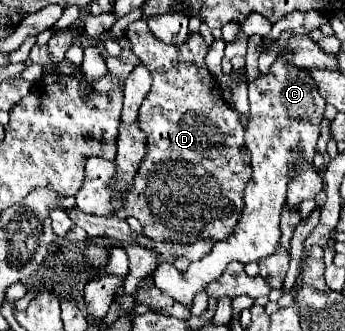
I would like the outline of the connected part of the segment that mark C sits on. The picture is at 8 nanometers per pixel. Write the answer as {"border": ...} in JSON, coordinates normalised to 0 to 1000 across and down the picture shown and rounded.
{"border":[[[826,160],[797,178],[774,227],[751,227],[739,245],[722,245],[716,263],[728,347],[710,390],[710,438],[728,456],[733,535],[728,553],[716,553],[710,565],[710,625],[699,637],[693,674],[681,680],[664,722],[629,728],[617,740],[617,758],[600,776],[559,789],[536,825],[513,819],[496,795],[472,795],[443,819],[449,861],[472,885],[548,927],[565,885],[583,879],[600,855],[641,837],[641,825],[670,789],[757,789],[803,752],[814,716],[809,656],[832,601],[832,565],[861,529],[861,492],[901,492],[913,474],[948,305],[907,251],[907,239],[896,239],[890,215],[855,202],[843,166]]]}

